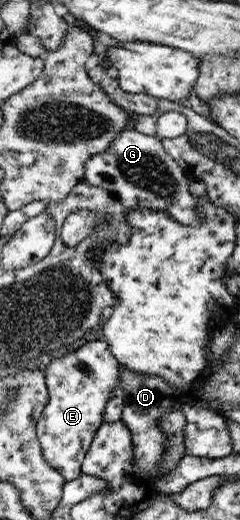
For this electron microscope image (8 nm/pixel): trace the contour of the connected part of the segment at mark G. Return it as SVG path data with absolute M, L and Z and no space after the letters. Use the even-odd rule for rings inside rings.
M132 127L114 139L102 154L90 157L85 164L84 181L104 187L125 208L155 209L171 215L180 225L197 225L199 199L189 190L189 179L168 155L158 137L144 135Z

